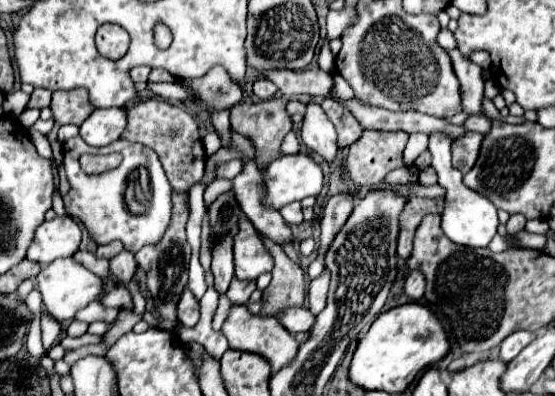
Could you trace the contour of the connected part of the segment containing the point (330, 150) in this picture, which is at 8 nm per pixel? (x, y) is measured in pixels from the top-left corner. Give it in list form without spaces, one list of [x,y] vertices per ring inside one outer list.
[[[313,102],[307,104],[307,110],[303,116],[303,126],[301,126],[301,142],[311,152],[315,152],[323,160],[327,160],[329,164],[333,164],[333,160],[337,160],[337,154],[339,154],[337,132],[319,104],[313,104]]]

